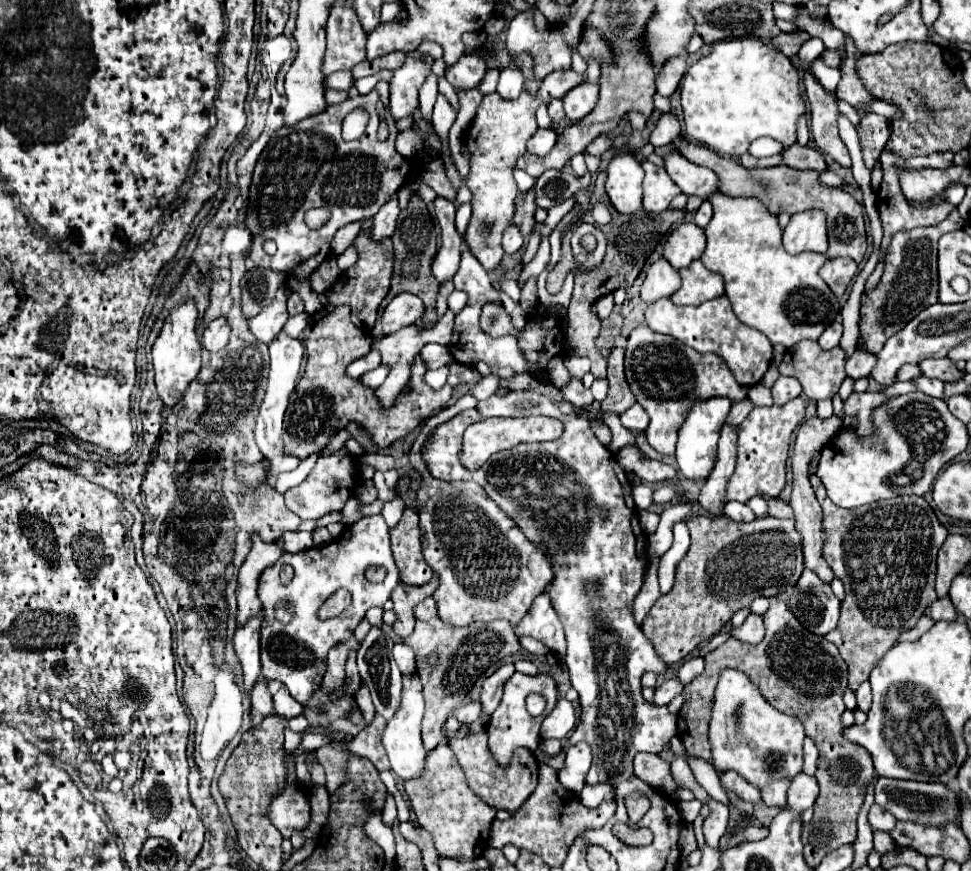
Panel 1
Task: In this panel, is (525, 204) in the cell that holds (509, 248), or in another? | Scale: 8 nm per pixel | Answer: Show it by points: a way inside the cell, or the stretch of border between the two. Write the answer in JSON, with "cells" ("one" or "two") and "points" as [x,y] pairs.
{"cells":"two","points":[[513,223],[520,229],[522,236],[527,239]]}

